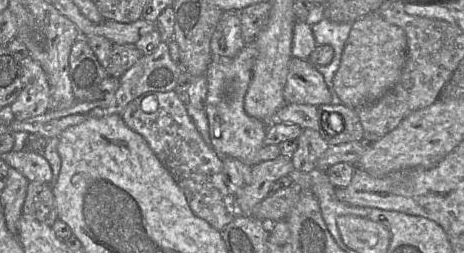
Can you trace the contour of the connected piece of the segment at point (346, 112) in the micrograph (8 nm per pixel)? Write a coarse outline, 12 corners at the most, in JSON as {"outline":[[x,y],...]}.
{"outline":[[338,105],[318,107],[338,113],[344,129],[334,136],[319,130],[330,146],[361,141],[363,127],[355,109]]}

